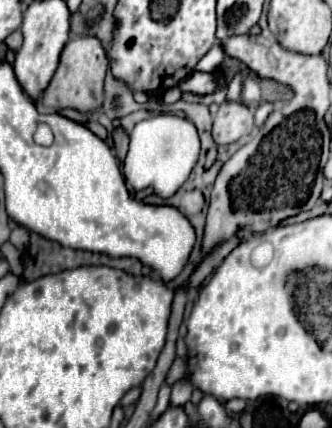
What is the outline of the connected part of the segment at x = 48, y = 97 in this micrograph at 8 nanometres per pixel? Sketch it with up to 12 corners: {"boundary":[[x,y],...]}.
{"boundary":[[96,37],[70,41],[42,95],[50,111],[104,103],[108,59]]}

